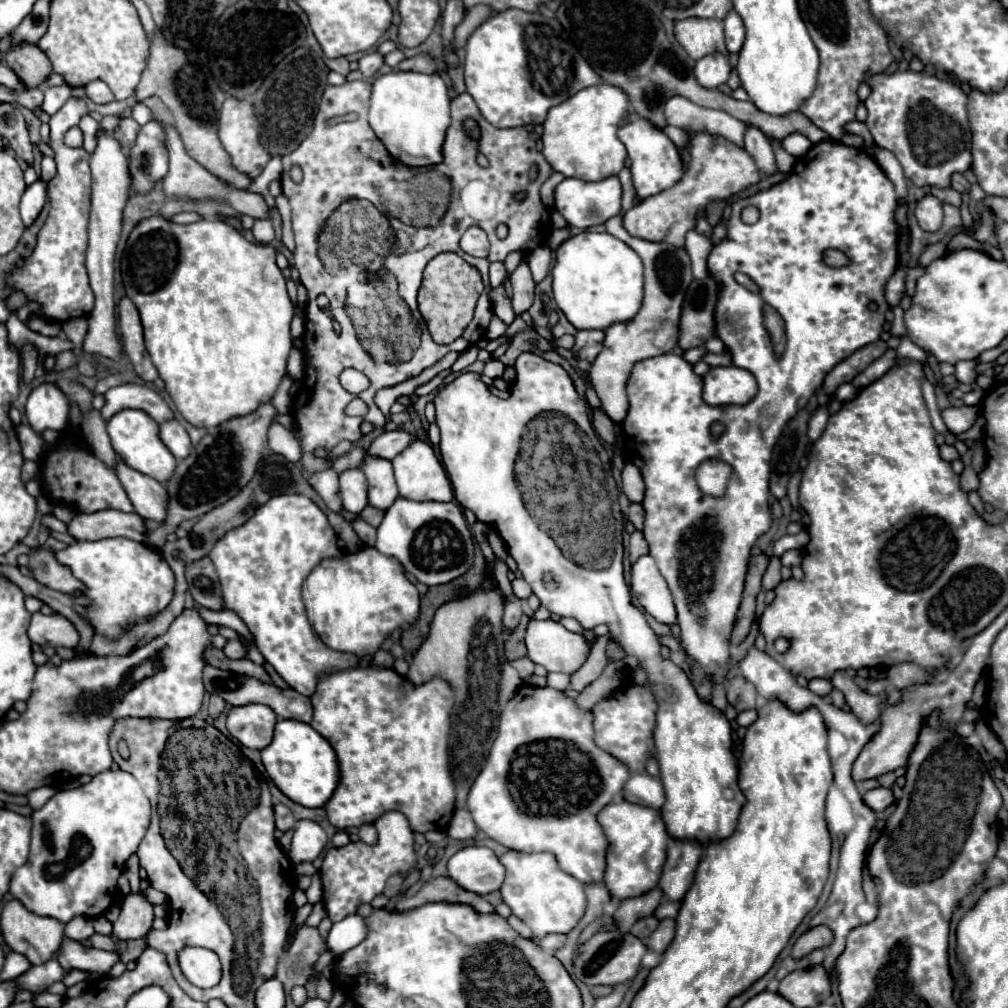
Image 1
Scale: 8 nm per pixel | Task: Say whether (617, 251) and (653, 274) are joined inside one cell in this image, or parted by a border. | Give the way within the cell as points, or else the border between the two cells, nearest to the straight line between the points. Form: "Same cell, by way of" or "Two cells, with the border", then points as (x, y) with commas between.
Two cells, with the border (605, 331), (612, 324), (631, 322), (642, 309), (644, 299), (644, 267), (642, 259), (623, 240), (606, 232)

